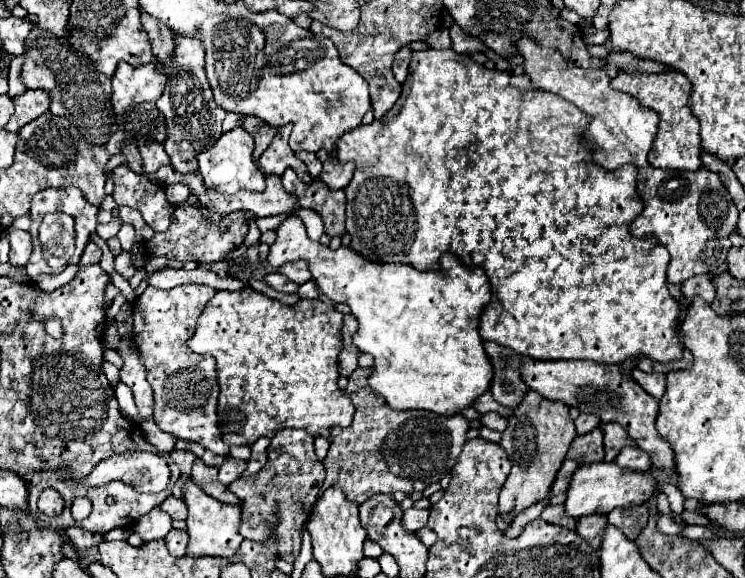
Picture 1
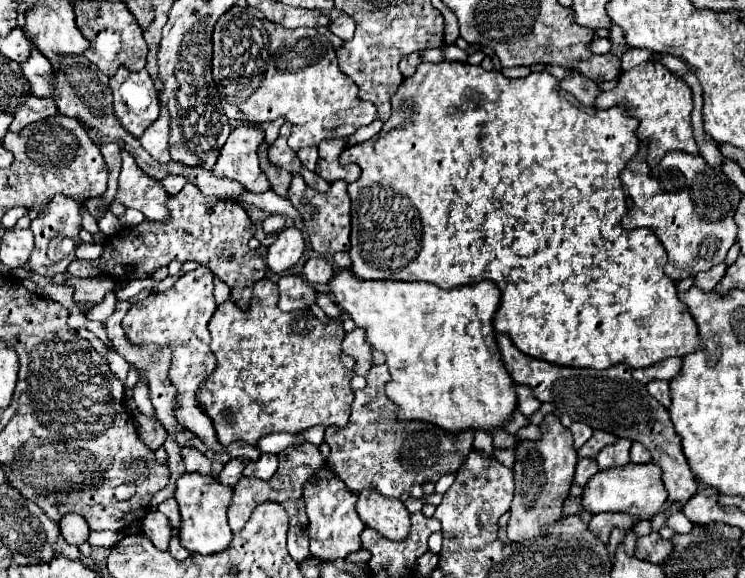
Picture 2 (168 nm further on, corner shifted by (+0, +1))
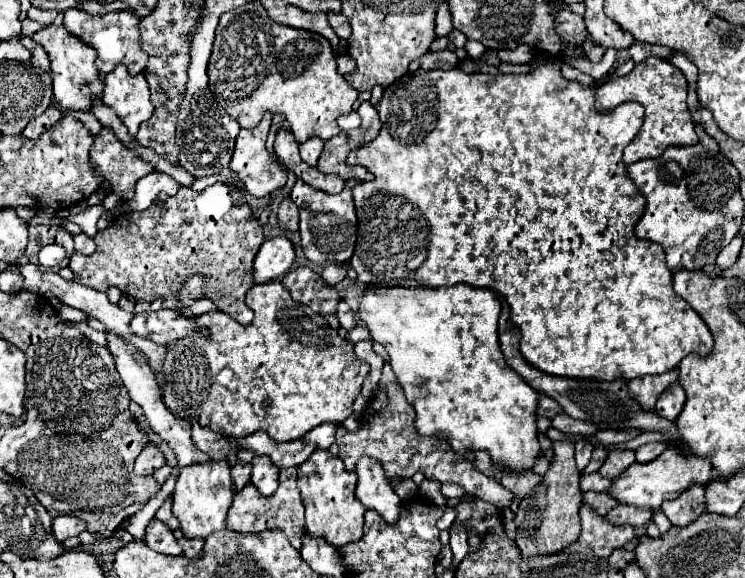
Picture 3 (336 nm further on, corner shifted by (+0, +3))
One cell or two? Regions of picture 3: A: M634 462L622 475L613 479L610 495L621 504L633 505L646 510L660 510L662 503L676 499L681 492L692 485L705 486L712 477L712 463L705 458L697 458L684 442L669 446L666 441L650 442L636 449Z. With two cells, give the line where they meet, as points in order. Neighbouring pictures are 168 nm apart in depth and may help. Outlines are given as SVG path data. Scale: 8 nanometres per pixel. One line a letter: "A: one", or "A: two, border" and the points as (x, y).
A: two, border (668, 445), (655, 459), (643, 463), (636, 462)

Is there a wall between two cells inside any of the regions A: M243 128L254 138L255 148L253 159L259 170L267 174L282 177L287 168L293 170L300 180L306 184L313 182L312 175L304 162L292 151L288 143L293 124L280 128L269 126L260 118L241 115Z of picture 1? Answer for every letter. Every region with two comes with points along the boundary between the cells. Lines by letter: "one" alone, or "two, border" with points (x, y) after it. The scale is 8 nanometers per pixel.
A: two, border (277, 128), (270, 144), (259, 156), (257, 164)

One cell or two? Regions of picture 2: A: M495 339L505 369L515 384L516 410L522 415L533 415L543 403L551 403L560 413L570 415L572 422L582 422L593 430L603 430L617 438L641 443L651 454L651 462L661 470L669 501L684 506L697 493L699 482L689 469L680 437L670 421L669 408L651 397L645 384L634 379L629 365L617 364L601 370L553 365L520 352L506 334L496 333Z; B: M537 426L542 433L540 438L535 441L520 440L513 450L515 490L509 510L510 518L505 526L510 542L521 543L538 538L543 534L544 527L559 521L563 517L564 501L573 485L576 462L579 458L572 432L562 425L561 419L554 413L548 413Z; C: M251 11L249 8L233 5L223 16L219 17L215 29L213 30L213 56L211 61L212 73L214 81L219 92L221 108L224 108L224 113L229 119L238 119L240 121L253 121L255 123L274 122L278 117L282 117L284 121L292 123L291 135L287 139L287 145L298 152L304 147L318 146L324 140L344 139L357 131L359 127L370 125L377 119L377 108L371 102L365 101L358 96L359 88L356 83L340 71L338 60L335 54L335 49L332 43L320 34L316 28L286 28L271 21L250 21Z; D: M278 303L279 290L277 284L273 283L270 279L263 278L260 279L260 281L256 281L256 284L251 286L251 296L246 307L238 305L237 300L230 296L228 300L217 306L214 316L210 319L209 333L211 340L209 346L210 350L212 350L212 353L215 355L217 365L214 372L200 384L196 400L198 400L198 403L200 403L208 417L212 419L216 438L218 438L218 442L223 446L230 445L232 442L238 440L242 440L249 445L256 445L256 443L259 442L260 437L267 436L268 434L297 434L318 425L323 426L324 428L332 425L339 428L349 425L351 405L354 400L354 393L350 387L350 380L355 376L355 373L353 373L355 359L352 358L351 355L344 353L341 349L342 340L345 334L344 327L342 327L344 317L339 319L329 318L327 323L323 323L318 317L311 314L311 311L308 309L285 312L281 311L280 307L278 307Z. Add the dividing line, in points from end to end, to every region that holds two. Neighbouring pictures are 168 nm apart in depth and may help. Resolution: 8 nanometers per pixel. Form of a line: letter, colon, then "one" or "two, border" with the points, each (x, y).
A: two, border (515, 384), (525, 384), (542, 403)
B: one
C: one
D: one

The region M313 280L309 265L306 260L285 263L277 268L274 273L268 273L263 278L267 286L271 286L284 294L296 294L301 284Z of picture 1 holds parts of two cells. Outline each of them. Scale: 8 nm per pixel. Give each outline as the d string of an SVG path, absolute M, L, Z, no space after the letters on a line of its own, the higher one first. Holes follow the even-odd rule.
M306 260L285 263L283 266L280 266L280 268L277 268L277 272L284 275L285 278L289 278L292 282L296 282L298 285L313 280Z
M275 270L274 273L265 275L263 282L265 282L267 286L271 286L274 290L289 295L296 294L300 289L300 285L292 282L289 278L285 278L284 275L279 274L277 270Z

